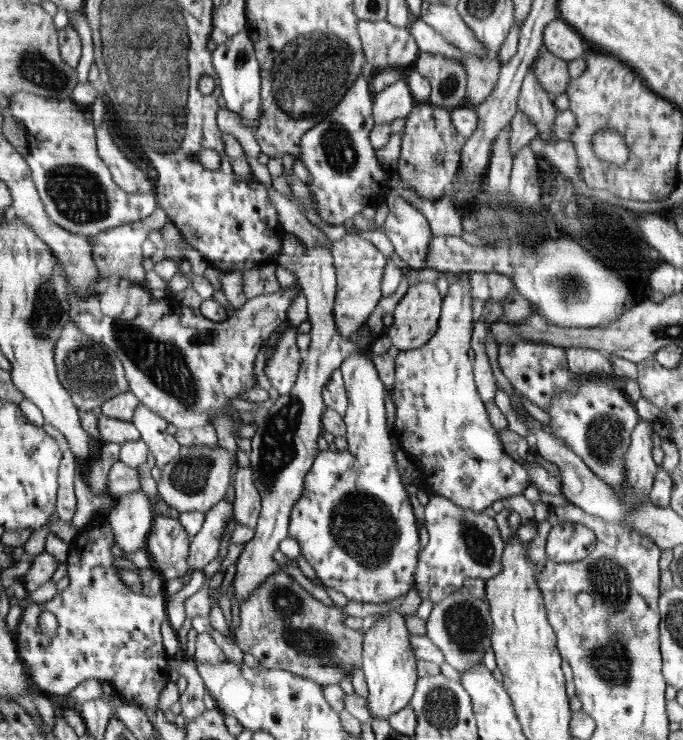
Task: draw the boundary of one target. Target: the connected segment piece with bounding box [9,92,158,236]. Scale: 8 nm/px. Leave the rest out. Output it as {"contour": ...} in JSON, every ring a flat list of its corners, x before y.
{"contour":[[18,92,9,97,13,118,25,126,28,153,24,157,31,168,31,178,43,200,48,217,72,234,93,236,102,231,136,222,157,209,157,197,152,191,126,194,113,180,106,163,97,151,96,129,84,117,83,106,71,99,58,100,32,93]]}

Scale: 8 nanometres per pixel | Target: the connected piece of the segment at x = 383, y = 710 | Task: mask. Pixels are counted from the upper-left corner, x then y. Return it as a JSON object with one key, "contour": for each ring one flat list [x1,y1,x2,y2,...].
{"contour":[[395,609,385,615,380,613,378,617,380,620,364,634,363,662,360,665,368,686,367,706,370,716,388,720,392,714,409,705,419,680,416,680,416,658,408,642,404,618]]}

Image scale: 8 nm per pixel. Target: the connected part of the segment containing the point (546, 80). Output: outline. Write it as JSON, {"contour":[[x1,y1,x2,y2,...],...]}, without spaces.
{"contour":[[550,51,542,52,534,60,534,73,544,89,552,96,560,96,570,86,571,73,567,61]]}

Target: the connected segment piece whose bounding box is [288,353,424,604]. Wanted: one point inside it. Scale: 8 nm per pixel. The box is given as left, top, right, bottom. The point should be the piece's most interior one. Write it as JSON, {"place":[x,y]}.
{"place":[355,523]}

